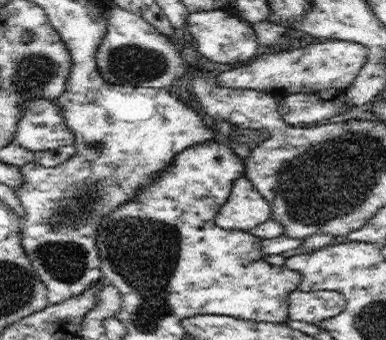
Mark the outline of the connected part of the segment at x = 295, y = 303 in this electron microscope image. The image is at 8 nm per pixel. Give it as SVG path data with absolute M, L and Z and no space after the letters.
M295 289L288 298L288 317L311 324L325 321L342 313L346 298L339 290L302 291Z

